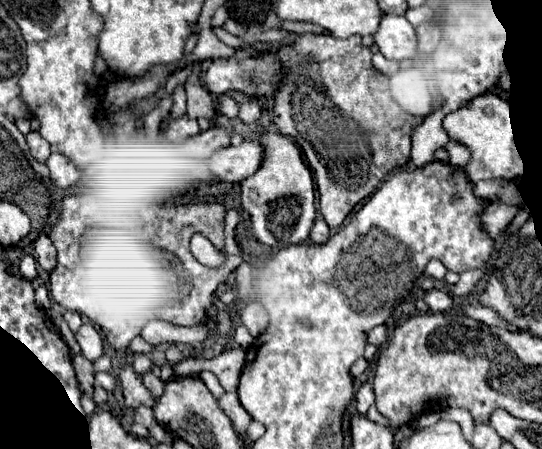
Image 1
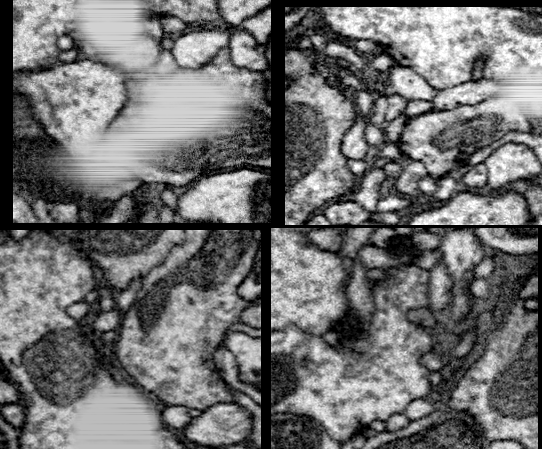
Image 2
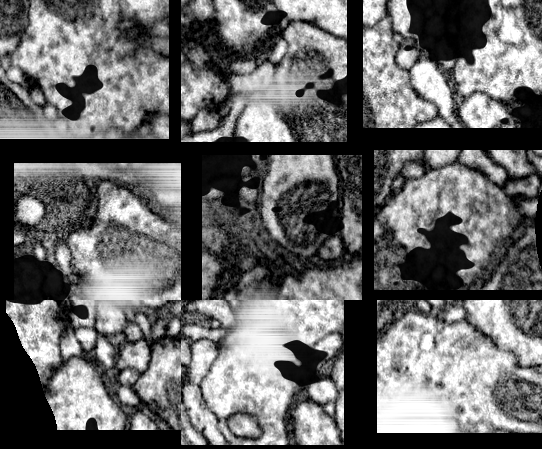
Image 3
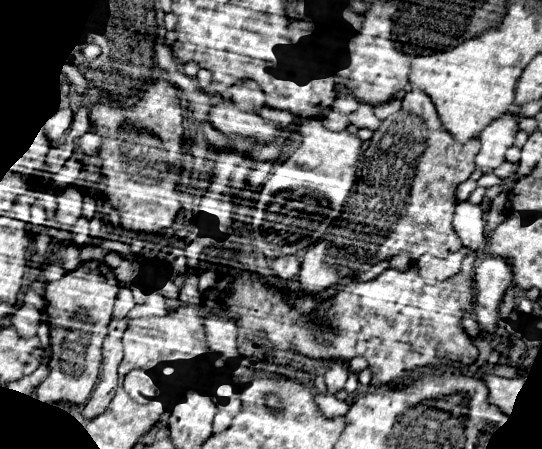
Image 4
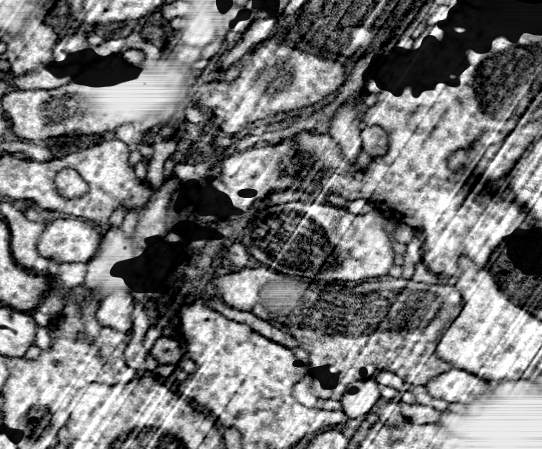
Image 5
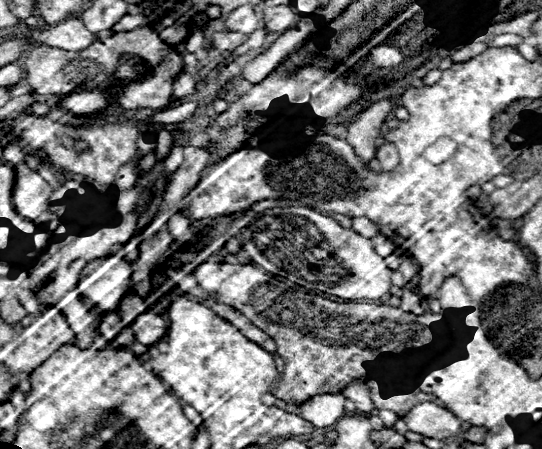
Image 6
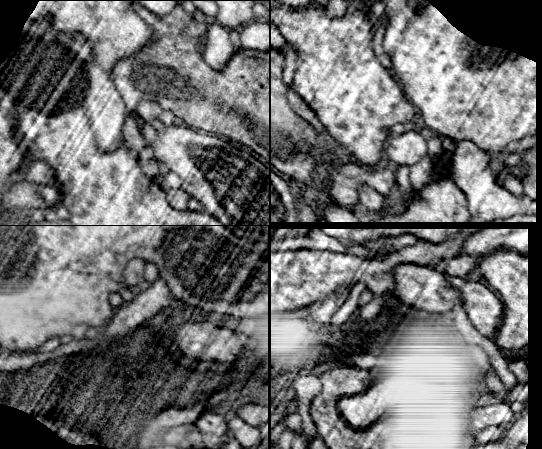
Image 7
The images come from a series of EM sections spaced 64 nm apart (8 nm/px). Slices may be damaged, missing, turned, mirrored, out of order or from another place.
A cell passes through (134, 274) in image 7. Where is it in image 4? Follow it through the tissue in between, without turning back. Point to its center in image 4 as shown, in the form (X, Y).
(247, 97)

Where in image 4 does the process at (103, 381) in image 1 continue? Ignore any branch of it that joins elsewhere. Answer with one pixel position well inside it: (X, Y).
(42, 239)

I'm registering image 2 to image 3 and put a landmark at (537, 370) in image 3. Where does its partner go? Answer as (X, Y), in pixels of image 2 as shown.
(193, 237)

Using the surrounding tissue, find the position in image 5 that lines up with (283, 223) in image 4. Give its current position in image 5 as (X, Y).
(278, 234)

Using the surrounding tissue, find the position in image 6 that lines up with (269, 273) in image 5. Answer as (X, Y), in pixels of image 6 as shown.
(260, 272)

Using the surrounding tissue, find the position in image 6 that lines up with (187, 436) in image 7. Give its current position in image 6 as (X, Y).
(302, 1)

